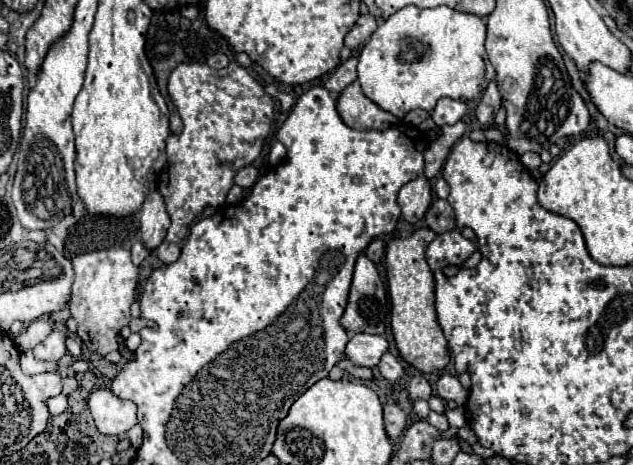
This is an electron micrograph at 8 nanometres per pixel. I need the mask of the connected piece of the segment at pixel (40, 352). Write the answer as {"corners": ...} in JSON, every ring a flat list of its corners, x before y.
{"corners":[[58,327,52,329,52,333,34,347,36,359,60,359,66,353,66,333]]}

